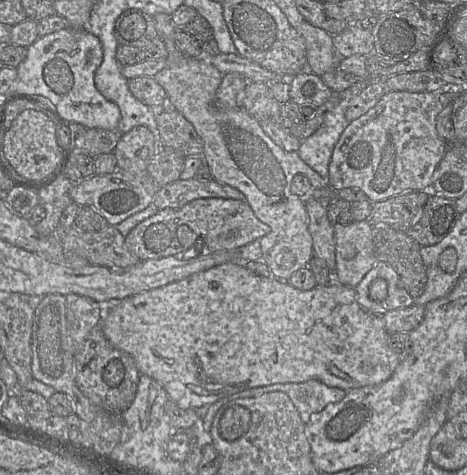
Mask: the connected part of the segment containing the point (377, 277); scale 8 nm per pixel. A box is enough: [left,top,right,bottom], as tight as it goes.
[354,261,414,316]

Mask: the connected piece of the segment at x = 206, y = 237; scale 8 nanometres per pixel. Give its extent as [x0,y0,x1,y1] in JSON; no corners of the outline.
[125,198,270,260]

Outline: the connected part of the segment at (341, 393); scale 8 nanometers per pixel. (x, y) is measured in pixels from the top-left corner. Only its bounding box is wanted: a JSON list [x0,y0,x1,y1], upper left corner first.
[229,379,347,424]

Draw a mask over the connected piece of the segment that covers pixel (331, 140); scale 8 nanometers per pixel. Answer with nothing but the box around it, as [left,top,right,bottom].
[299,78,381,180]

